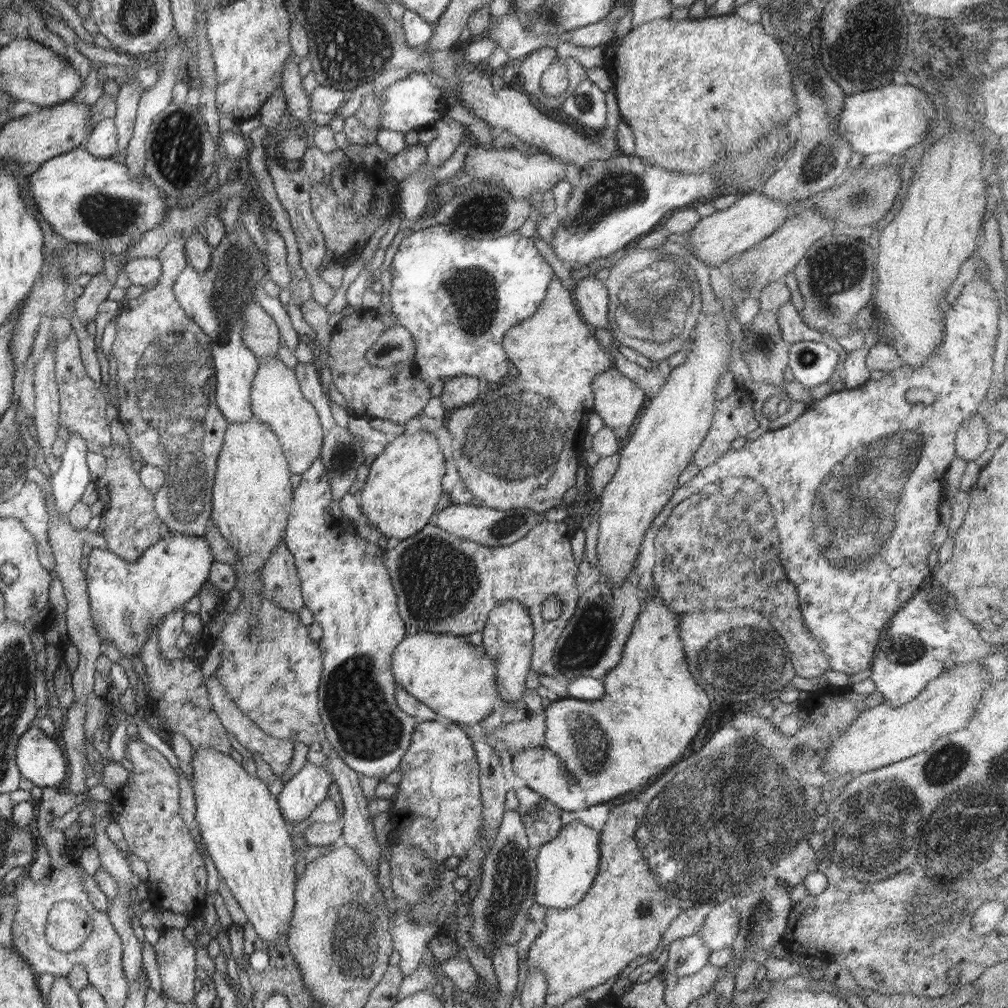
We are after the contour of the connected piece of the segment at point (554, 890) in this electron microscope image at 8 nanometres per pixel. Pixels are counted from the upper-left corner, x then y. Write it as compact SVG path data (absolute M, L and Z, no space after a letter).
M581 820L567 824L550 842L537 846L535 902L547 909L576 906L590 890L600 866L599 834Z

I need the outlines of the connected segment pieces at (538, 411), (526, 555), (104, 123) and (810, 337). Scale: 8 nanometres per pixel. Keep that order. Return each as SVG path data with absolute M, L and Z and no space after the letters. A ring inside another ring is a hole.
M554 274L547 288L546 298L541 302L536 314L533 314L530 318L513 326L503 338L504 350L510 357L512 364L517 366L520 375L516 378L509 377L499 386L490 387L485 395L480 396L471 405L457 407L457 410L454 410L454 412L450 414L450 418L444 421L444 425L448 428L453 438L453 441L451 442L452 457L449 462L452 466L457 467L459 475L465 482L468 490L478 498L478 500L482 501L482 505L487 506L488 508L496 510L527 508L528 510L543 513L545 510L563 505L562 502L564 501L562 498L564 498L564 494L576 484L576 472L578 472L578 466L581 464L578 461L578 458L584 450L583 440L587 436L585 426L588 417L593 412L594 393L592 391L592 382L594 382L596 373L600 374L601 372L608 370L608 368L612 367L614 364L613 356L607 351L607 348L600 344L596 337L594 337L595 330L590 327L586 321L583 322L580 315L577 306L572 302L570 290L566 289L562 285L560 279Z
M542 520L520 540L508 546L492 547L458 538L442 530L438 525L423 526L410 538L401 540L394 549L386 548L382 553L382 560L389 570L394 594L398 600L398 611L406 624L408 634L436 633L464 637L476 631L481 632L485 628L488 614L502 602L520 602L520 605L528 610L528 615L534 624L531 673L538 676L554 676L558 672L552 663L554 648L570 618L574 616L580 596L576 584L579 574L578 563L571 547L572 534L574 530L568 524ZM549 596L560 599L562 613L556 620L546 622L541 616L541 606Z
M106 118L94 124L94 129L87 138L84 148L96 158L115 158L118 156L120 152L118 130L113 118Z
M791 300L787 301L777 309L777 319L782 338L786 342L823 342L820 331L810 328L803 321L803 318L798 315L798 310Z

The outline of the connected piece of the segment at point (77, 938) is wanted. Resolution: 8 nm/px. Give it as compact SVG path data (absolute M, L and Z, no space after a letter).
M71 900L55 902L46 917L46 941L54 949L70 953L91 935L92 922L86 910Z

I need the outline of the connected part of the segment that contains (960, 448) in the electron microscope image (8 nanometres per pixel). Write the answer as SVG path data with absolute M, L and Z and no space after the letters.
M981 413L967 418L958 428L955 438L956 456L967 461L975 461L988 446L990 430Z

